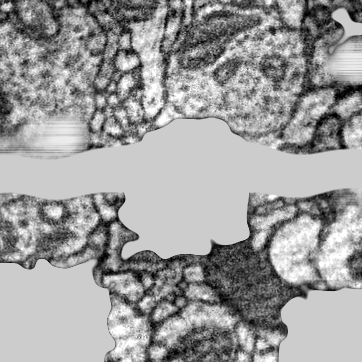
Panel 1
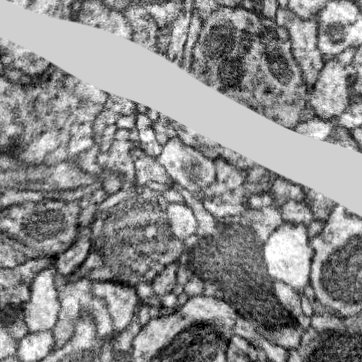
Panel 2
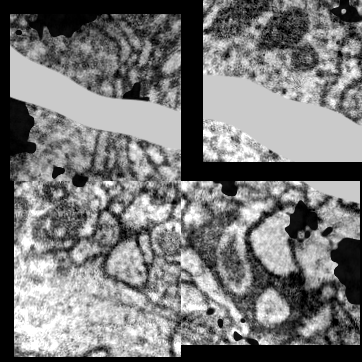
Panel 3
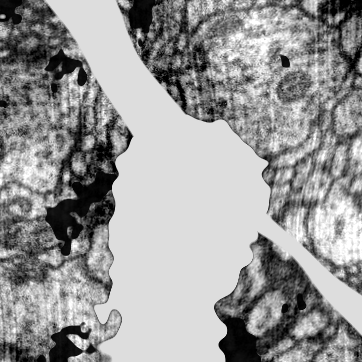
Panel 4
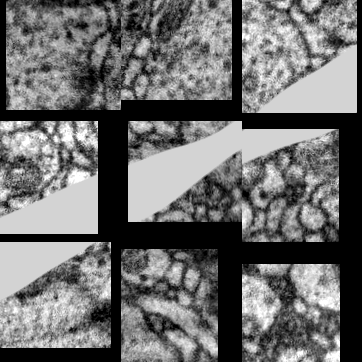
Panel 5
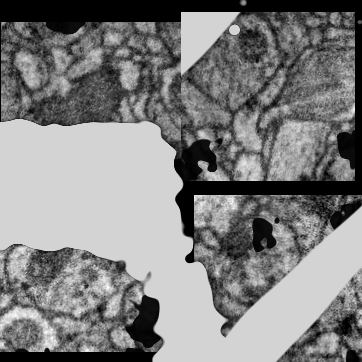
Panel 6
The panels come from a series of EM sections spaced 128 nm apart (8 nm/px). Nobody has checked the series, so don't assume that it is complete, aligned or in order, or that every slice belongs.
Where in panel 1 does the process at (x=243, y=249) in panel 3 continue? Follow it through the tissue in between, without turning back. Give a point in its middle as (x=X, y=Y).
(x=264, y=225)

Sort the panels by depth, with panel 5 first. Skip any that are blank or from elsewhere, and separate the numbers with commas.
5, 4, 3, 1, 2, 6

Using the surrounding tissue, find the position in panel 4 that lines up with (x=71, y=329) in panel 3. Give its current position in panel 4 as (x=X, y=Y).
(x=52, y=325)

